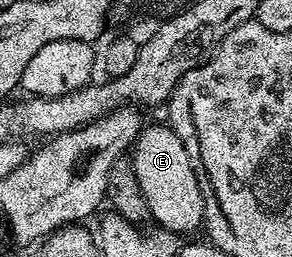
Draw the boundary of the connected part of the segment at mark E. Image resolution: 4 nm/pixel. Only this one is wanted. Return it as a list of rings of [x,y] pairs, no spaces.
[[[147,125],[134,142],[132,161],[136,168],[136,181],[140,183],[140,192],[144,192],[144,200],[148,200],[150,217],[161,229],[185,236],[203,225],[204,196],[201,195],[200,184],[197,182],[196,162],[189,158],[187,149],[170,126]]]

